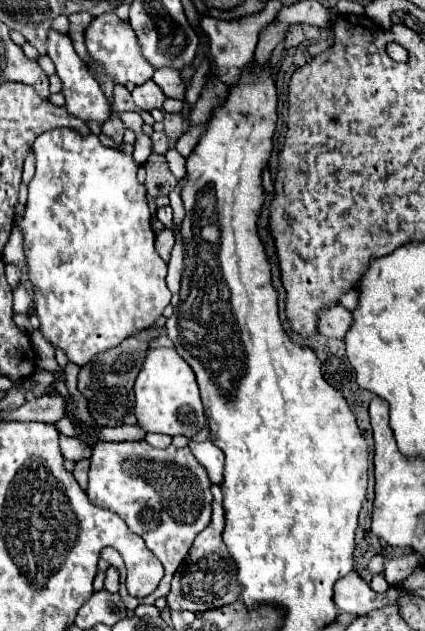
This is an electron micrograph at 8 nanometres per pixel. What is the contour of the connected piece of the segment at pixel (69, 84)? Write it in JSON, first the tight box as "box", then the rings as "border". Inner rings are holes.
{"box":[47,31,113,125],"border":[[[49,31],[49,53],[47,55],[53,59],[53,63],[57,67],[57,75],[61,79],[61,83],[63,83],[61,93],[65,95],[65,101],[67,101],[65,109],[71,115],[75,115],[75,117],[79,117],[83,121],[95,121],[99,125],[109,121],[111,115],[113,115],[111,113],[111,103],[109,103],[109,99],[105,99],[105,93],[101,91],[99,83],[89,75],[87,65],[75,53],[75,49],[71,45],[71,39],[67,35],[57,33],[57,31]]]}

